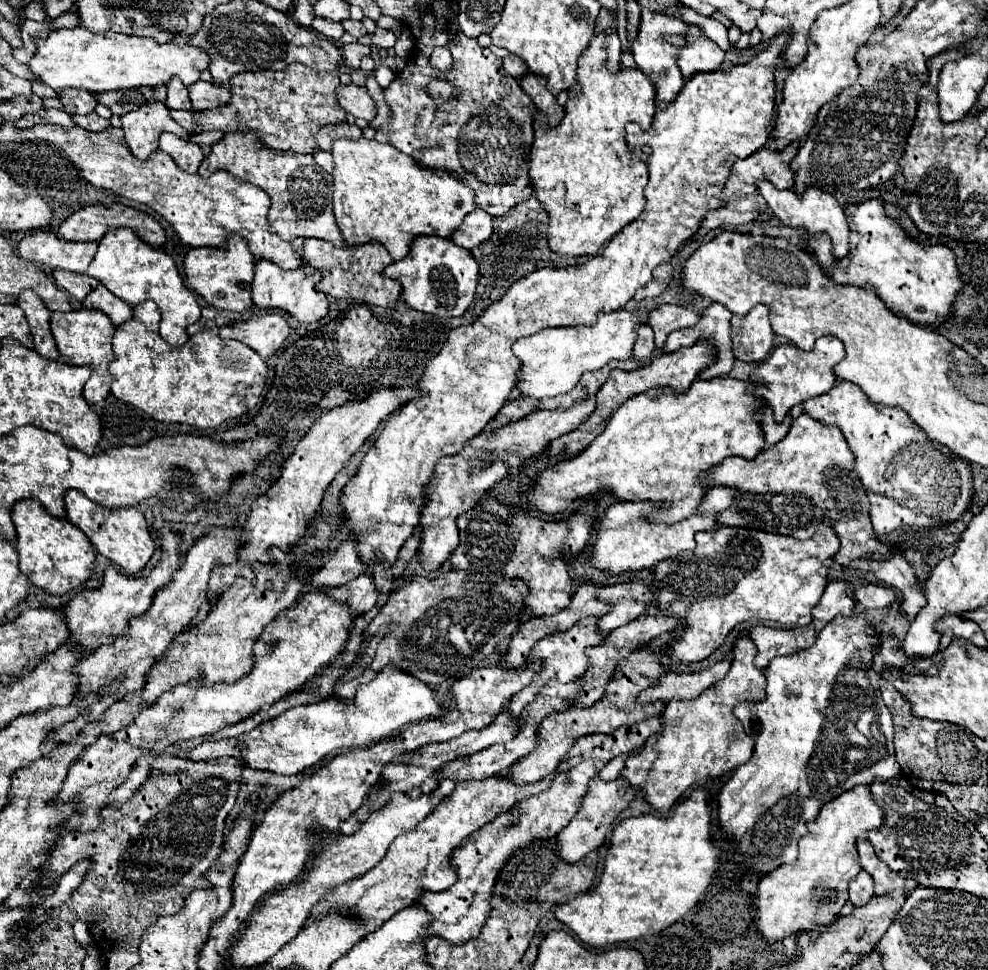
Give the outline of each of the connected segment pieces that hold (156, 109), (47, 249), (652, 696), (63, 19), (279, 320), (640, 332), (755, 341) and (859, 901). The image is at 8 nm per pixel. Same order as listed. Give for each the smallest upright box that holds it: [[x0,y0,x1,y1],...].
[[122,101,190,161],[18,231,98,273],[638,651,732,703],[52,9,80,29],[220,313,290,359],[634,323,654,361],[732,305,774,363],[850,871,874,907]]

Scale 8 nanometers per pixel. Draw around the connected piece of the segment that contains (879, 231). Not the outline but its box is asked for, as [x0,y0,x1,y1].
[808,199,964,323]

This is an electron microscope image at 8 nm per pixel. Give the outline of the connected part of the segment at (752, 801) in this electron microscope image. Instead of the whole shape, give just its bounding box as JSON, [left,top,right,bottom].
[718,615,900,875]

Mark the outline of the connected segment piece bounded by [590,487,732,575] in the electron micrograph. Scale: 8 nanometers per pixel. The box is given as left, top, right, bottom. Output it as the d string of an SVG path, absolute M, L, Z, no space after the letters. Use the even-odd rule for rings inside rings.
M712 487L702 497L694 515L674 525L644 521L644 513L652 511L656 507L654 503L614 503L604 511L604 515L598 521L598 537L590 549L590 565L610 575L624 575L632 571L650 569L656 563L664 561L666 557L672 557L672 555L678 555L680 551L696 547L694 535L698 531L716 529L716 523L714 523L716 511L724 511L728 503L732 503L732 491L728 491L728 487Z

